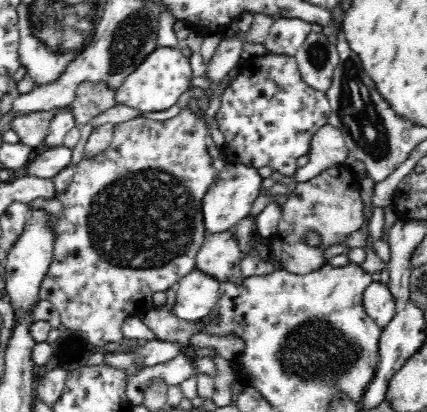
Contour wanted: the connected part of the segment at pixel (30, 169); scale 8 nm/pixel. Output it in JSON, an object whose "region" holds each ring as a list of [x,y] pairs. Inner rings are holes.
{"region":[[[60,146],[49,150],[40,149],[34,152],[25,167],[25,177],[52,179],[70,163],[72,151]]]}

